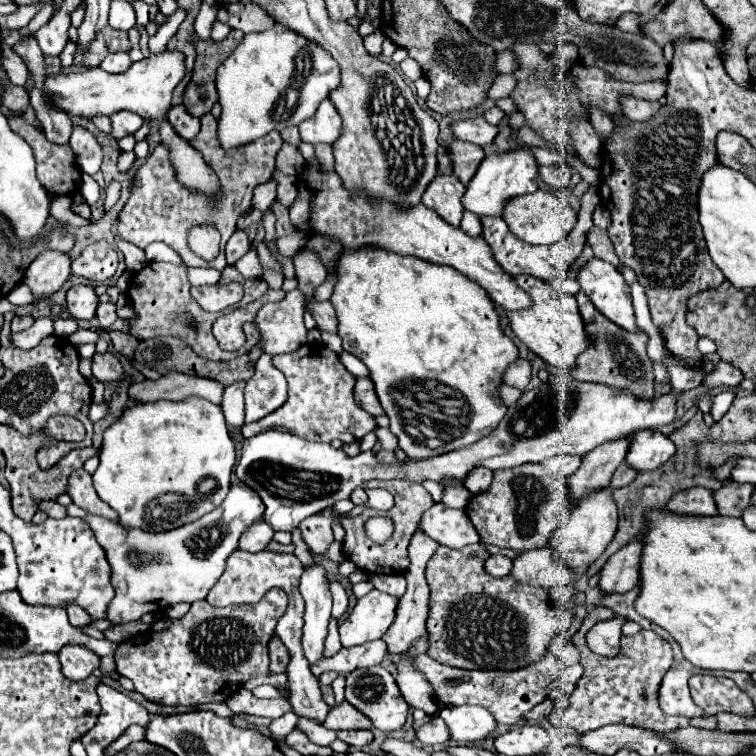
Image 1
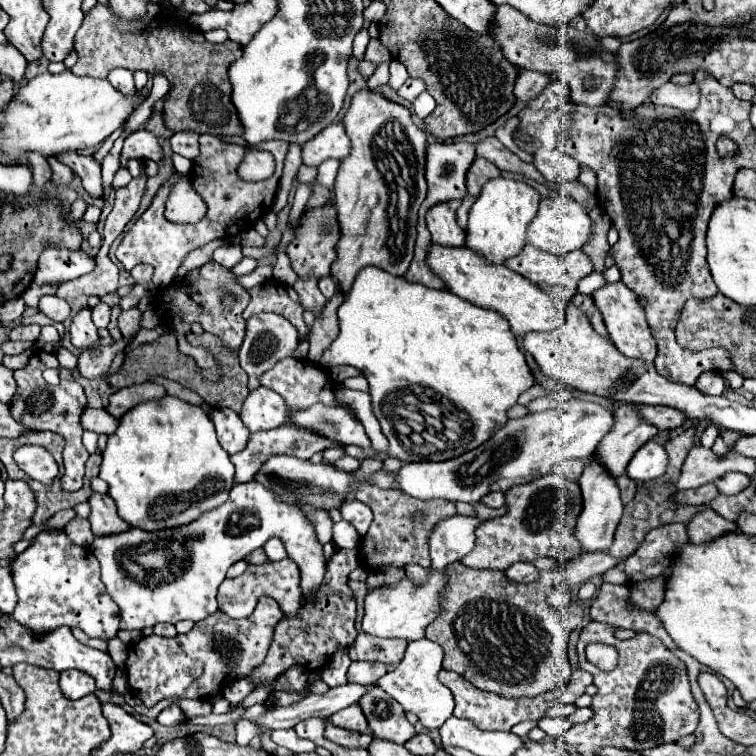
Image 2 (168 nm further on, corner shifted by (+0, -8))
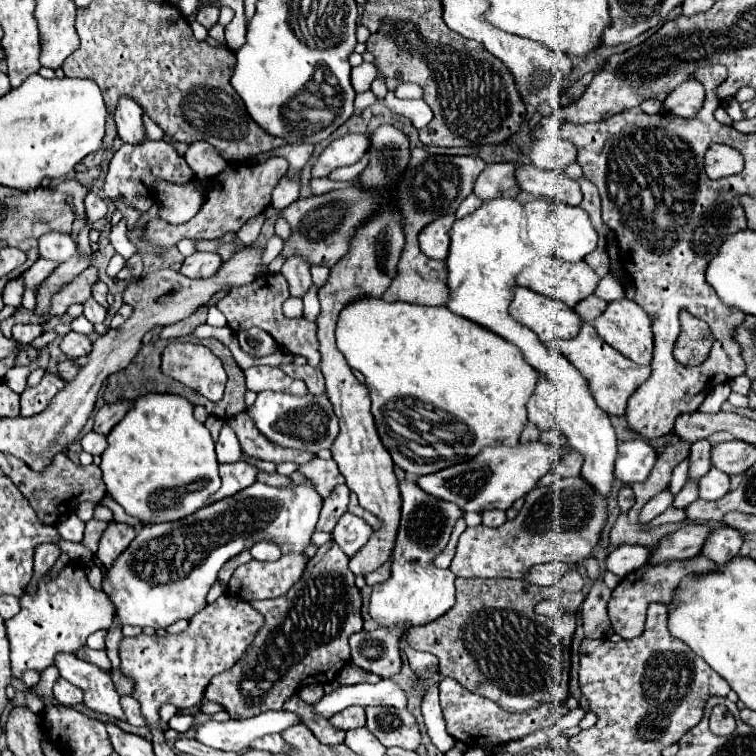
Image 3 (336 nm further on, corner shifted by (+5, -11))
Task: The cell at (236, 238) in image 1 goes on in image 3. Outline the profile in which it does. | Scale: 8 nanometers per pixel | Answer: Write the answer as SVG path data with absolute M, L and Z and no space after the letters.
M193 253L191 257L185 259L181 273L191 277L191 279L201 279L201 277L211 277L221 265L221 257L217 253Z

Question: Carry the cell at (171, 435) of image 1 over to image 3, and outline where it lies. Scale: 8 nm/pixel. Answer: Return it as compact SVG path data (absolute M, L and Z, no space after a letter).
M147 393L147 395L137 397L133 403L135 403L135 405L127 411L127 415L123 417L123 421L117 423L117 425L111 429L111 433L107 435L107 443L109 443L109 445L107 445L105 453L101 455L101 465L99 465L99 467L101 467L101 471L103 471L103 481L105 481L107 493L109 493L129 515L133 515L133 517L137 517L137 519L143 519L145 525L183 519L183 517L195 513L197 509L201 509L201 507L205 505L207 497L211 497L211 495L221 487L221 479L219 479L219 471L217 471L219 463L217 463L215 443L213 443L213 439L211 439L211 433L209 433L209 429L207 429L203 423L199 423L199 421L195 419L195 415L193 415L193 409L195 409L193 403L189 403L189 401L187 401L185 397L181 397L181 395L173 395L173 393Z

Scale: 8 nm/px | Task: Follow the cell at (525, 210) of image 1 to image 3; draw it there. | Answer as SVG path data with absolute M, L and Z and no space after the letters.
M537 199L523 203L529 227L529 241L543 253L561 257L563 261L581 261L585 255L597 249L597 231L591 225L589 215L581 207L551 203L551 199Z

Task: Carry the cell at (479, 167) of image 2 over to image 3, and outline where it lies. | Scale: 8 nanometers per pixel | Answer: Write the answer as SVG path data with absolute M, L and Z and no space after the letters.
M493 163L483 169L479 179L475 181L475 195L481 199L495 197L517 197L521 187L515 177L515 163Z

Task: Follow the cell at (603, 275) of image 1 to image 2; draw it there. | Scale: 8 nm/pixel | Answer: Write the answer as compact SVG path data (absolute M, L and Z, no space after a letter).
M608 282L602 288L598 288L594 294L594 304L604 316L604 324L610 332L610 340L614 346L628 358L638 358L644 360L646 364L654 364L656 358L656 340L650 334L650 328L646 324L644 308L638 304L638 296L624 284L624 282Z

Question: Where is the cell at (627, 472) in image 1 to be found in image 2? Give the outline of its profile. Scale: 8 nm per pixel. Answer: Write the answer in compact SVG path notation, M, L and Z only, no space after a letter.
M622 474L622 476L616 480L616 484L618 484L618 488L620 488L622 502L624 502L624 504L628 504L628 502L632 500L632 496L636 494L636 482L634 482L630 476Z

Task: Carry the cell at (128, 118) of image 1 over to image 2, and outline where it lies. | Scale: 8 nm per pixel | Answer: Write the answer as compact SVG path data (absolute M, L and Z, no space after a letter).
M136 130L132 132L126 140L124 140L124 148L122 148L122 164L126 166L128 158L144 158L144 160L160 160L162 152L160 152L160 144L156 140L154 134L150 134L148 130Z

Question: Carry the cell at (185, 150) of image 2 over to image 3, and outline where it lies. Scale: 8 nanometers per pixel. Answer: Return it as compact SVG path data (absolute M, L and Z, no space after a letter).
M203 141L189 145L185 153L185 161L193 169L199 181L213 179L219 173L223 173L227 167L227 161L209 143L203 143Z

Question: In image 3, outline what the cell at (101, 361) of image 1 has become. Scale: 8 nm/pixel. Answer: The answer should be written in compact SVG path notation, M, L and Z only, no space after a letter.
M63 359L57 363L57 371L59 371L59 377L63 377L65 381L71 381L75 379L75 375L79 373L79 367L75 361L69 361L69 359Z

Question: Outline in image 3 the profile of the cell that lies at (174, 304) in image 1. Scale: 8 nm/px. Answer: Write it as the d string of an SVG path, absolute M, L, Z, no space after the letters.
M169 343L163 351L161 373L191 387L209 401L219 401L225 389L225 369L221 359L207 347L195 343Z

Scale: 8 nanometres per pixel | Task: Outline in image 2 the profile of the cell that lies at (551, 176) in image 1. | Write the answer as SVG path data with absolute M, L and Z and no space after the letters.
M538 148L534 154L536 170L552 184L574 182L580 174L580 164L558 148Z

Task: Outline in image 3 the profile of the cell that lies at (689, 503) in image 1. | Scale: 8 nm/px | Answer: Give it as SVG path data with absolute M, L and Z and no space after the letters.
M723 525L723 527L719 527L719 529L715 529L711 533L711 539L707 539L701 553L707 559L715 561L719 567L723 567L739 553L741 545L743 545L743 535L739 531L735 531L735 529L731 529L731 527L727 529Z

